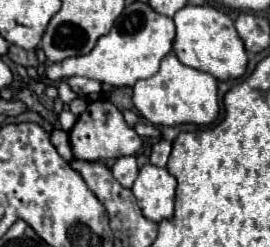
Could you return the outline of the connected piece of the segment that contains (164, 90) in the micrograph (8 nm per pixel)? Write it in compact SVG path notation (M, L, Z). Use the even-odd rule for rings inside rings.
M174 53L162 59L160 71L156 75L142 79L134 85L132 101L138 113L152 125L168 125L168 127L176 127L182 123L210 125L218 119L220 113L218 81L210 73L186 67Z

